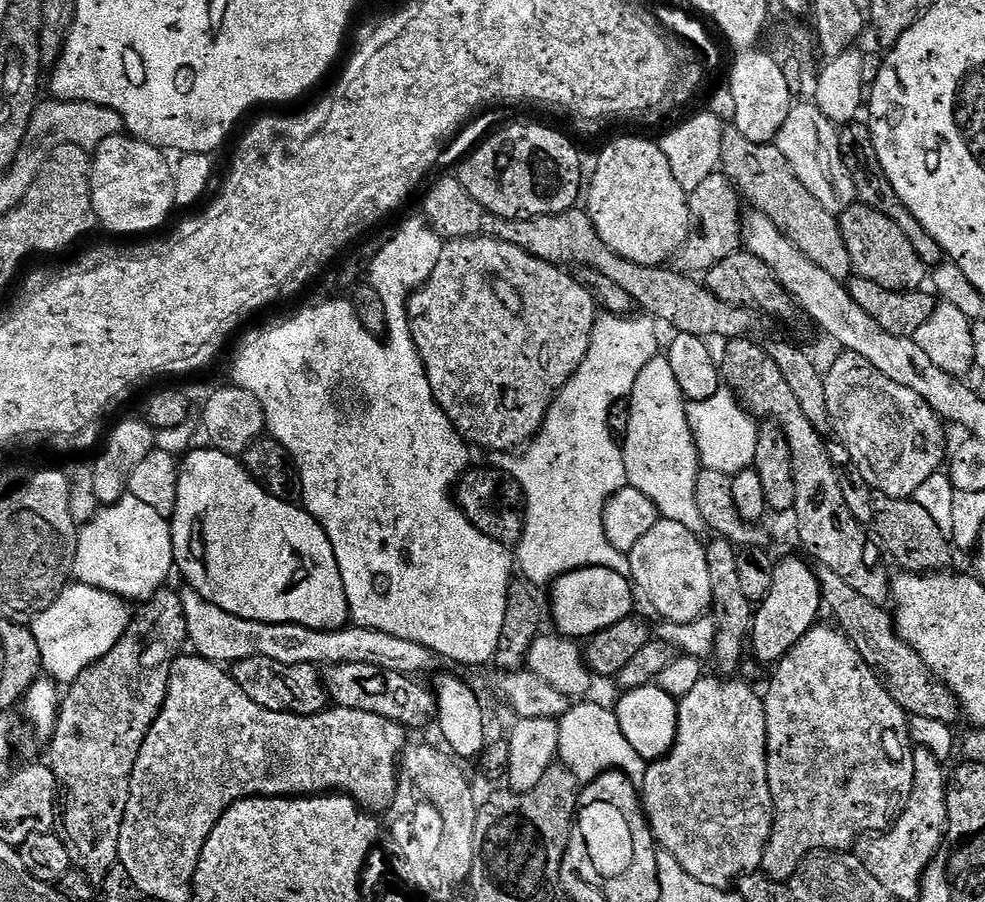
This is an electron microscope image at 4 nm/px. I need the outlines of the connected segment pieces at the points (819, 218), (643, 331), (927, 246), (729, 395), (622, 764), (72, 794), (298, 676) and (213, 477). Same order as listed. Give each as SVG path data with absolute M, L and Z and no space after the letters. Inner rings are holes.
M735 126L725 127L720 168L736 185L741 197L747 203L749 200L755 211L766 214L766 218L770 218L770 222L774 222L774 226L778 226L778 230L790 238L790 242L794 242L794 246L798 246L814 266L826 270L826 274L835 280L847 281L853 275L839 219L822 210L818 198L798 182L794 170L790 170L790 162L786 162L782 150L778 150L775 143L750 142L750 138L744 137Z
M644 314L597 315L590 338L590 350L586 350L586 358L582 358L582 366L578 366L572 380L566 382L566 386L554 398L540 433L519 454L500 454L495 457L495 467L513 476L524 491L524 533L519 544L515 545L514 560L519 575L532 584L551 585L560 576L579 568L609 568L614 570L614 574L631 577L627 555L610 544L603 529L603 512L608 499L628 484L624 449L617 437L616 440L612 437L608 415L619 400L627 401L631 397L638 374L642 374L646 362L650 362L661 351L656 328L657 321Z
M853 122L843 125L839 129L839 134L838 146L842 158L846 162L846 170L850 170L850 178L854 178L857 201L886 214L886 218L890 218L890 222L894 222L898 226L898 230L902 230L902 234L906 234L906 238L910 240L910 246L914 246L918 258L922 258L925 266L945 263L946 257L942 246L938 246L938 242L934 242L934 238L930 238L930 234L926 234L926 226L922 226L922 222L918 222L918 218L914 218L914 214L910 214L910 210L906 210L906 206L900 201L898 194L894 194L894 186L890 186L890 182L886 178L886 170L882 170L882 162L878 162L878 150L874 150L874 138L867 123Z
M721 386L714 398L706 398L706 402L689 400L687 406L686 418L703 467L718 470L718 474L730 477L753 467L754 450L758 446L758 424L752 413L737 400L731 388Z
M615 711L588 712L584 720L572 719L564 718L559 721L558 760L565 768L570 769L581 785L592 783L603 772L624 772L631 778L633 784L643 785L648 764L640 757L638 750L634 750L634 746L626 742L626 734L622 734L622 726Z
M165 586L160 589L159 592L155 592L149 600L143 601L139 605L140 613L137 611L135 615L133 615L132 620L128 623L128 629L126 630L126 634L122 634L122 638L117 642L114 646L114 650L110 650L110 654L106 654L99 660L98 662L94 662L85 672L82 674L78 674L78 678L74 681L74 683L67 685L66 691L63 693L61 702L60 702L60 713L58 714L58 718L56 719L56 729L52 732L52 739L50 743L47 745L48 748L48 757L46 757L47 763L50 765L52 773L54 774L54 778L56 779L56 786L58 789L58 835L60 841L62 842L62 846L66 846L66 854L70 854L70 858L72 859L72 866L79 870L82 874L86 874L86 878L91 882L93 886L103 885L104 879L106 878L106 874L110 874L110 870L116 863L118 863L120 858L120 851L118 850L118 838L122 834L122 822L124 821L124 815L126 814L126 806L128 805L128 799L130 798L130 786L132 785L132 775L134 774L134 762L138 762L138 754L142 750L142 742L146 738L146 734L150 730L150 726L153 722L158 718L158 714L162 710L162 706L166 702L166 694L168 693L168 679L170 678L170 666L172 665L172 661L176 659L177 656L181 655L182 649L180 647L185 647L188 644L188 631L186 630L186 610L182 610L182 598L180 597L180 592L174 590L171 592L171 587Z
M242 658L231 665L230 675L249 698L254 698L258 706L266 706L266 710L313 716L325 711L330 704L321 669L314 664L287 664L274 662L274 658Z
M203 446L193 447L180 460L180 477L178 478L178 506L174 506L174 514L170 518L172 525L172 545L174 546L174 568L184 575L184 584L193 588L206 602L218 606L218 610L226 610L226 614L234 614L238 618L246 618L254 622L267 624L301 624L310 630L337 632L349 623L348 599L346 586L342 586L342 574L338 570L338 558L334 558L334 546L330 546L330 538L326 530L311 516L308 509L296 502L274 498L249 474L247 468L237 457L227 456L217 448Z

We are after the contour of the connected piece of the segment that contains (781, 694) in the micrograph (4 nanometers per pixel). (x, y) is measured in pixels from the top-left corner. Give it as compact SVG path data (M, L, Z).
M817 626L811 628L805 636L796 643L786 655L780 659L779 664L775 665L774 671L776 672L772 676L772 681L768 684L768 693L765 691L763 693L762 699L764 701L764 709L766 710L766 734L768 735L768 777L770 778L770 794L772 795L772 806L774 809L774 815L772 818L772 833L768 839L768 845L764 851L764 857L760 863L760 868L762 869L765 876L769 876L770 879L777 882L788 882L791 881L792 875L798 870L798 866L801 864L806 857L811 856L814 852L819 852L821 850L848 850L853 846L852 843L859 838L863 832L868 832L871 828L876 828L875 830L884 830L889 827L890 816L888 820L888 796L892 796L892 800L896 803L896 806L903 806L906 801L910 798L912 793L912 787L914 786L914 743L912 744L912 732L908 729L908 723L910 723L910 717L907 712L902 710L902 706L898 706L898 702L894 702L894 698L890 698L890 694L884 689L884 683L880 681L880 677L877 676L875 670L865 662L862 658L862 654L858 654L858 650L850 643L847 636L843 632L837 630L835 627L829 626L829 628L823 628L823 626Z

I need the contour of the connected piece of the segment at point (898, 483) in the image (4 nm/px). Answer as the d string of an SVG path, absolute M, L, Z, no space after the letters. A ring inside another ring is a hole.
M846 351L839 355L824 376L830 432L850 450L854 466L858 466L873 493L904 500L915 497L918 486L941 471L945 463L945 421L914 390L898 386L886 374L874 370L866 358Z

